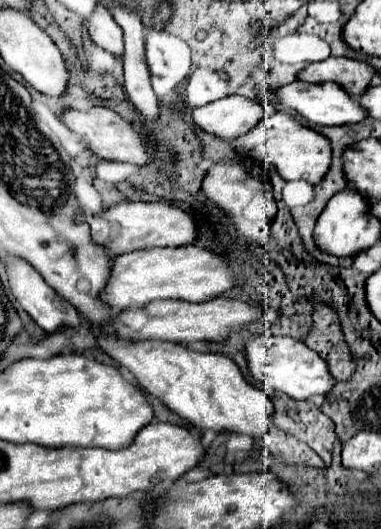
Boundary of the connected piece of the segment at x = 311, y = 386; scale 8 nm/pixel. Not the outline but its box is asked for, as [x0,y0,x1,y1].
[247,331,337,399]

